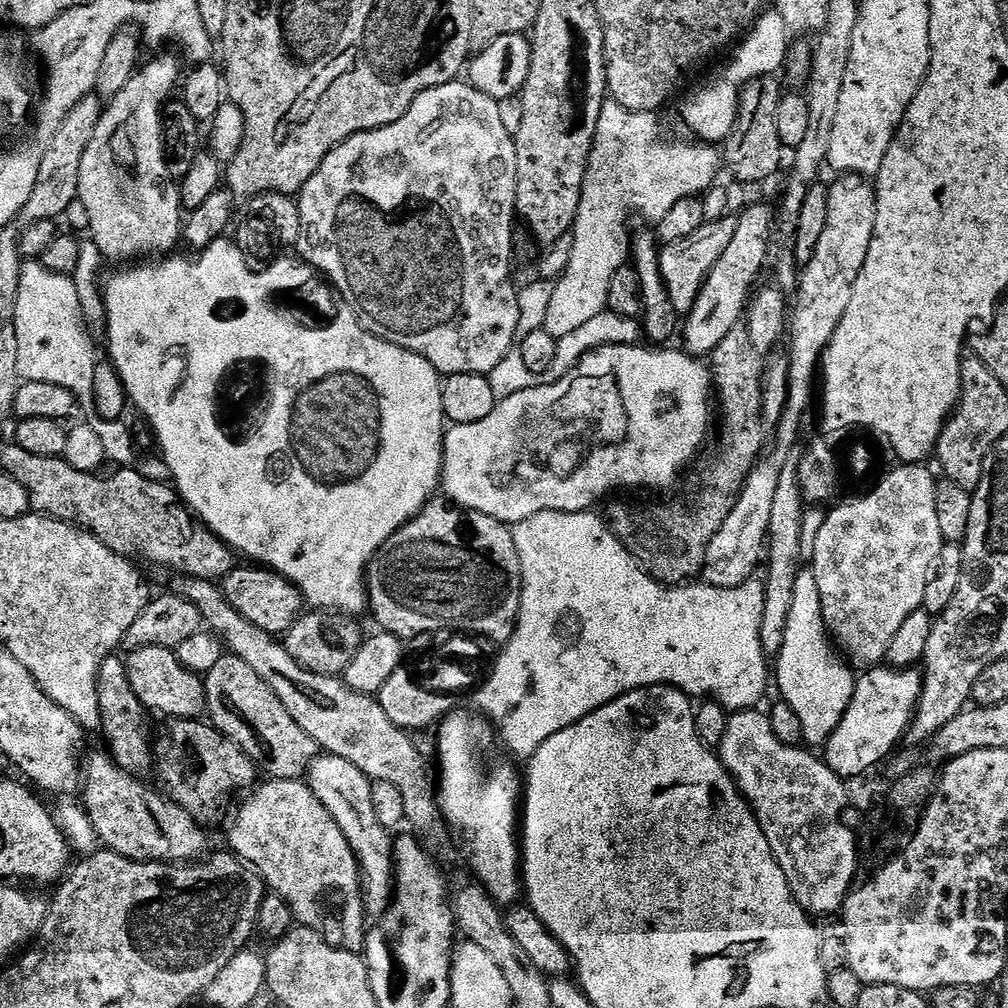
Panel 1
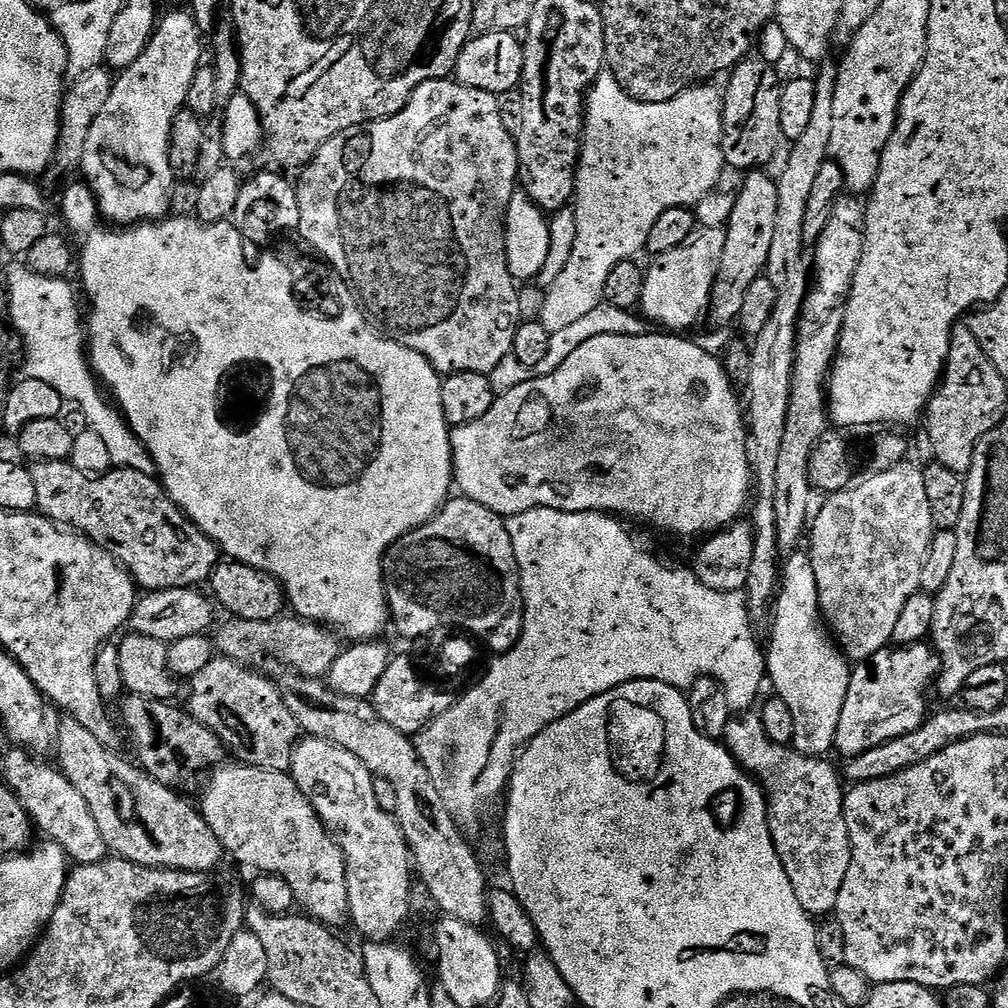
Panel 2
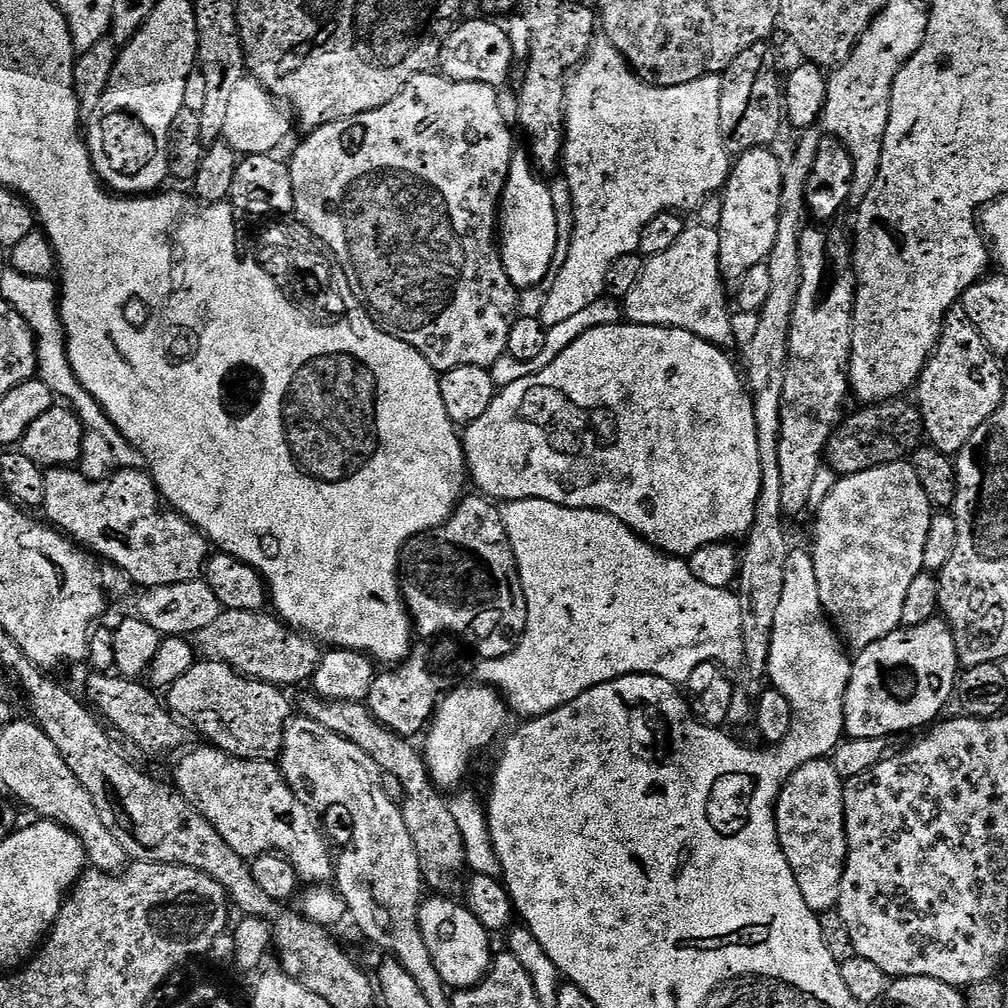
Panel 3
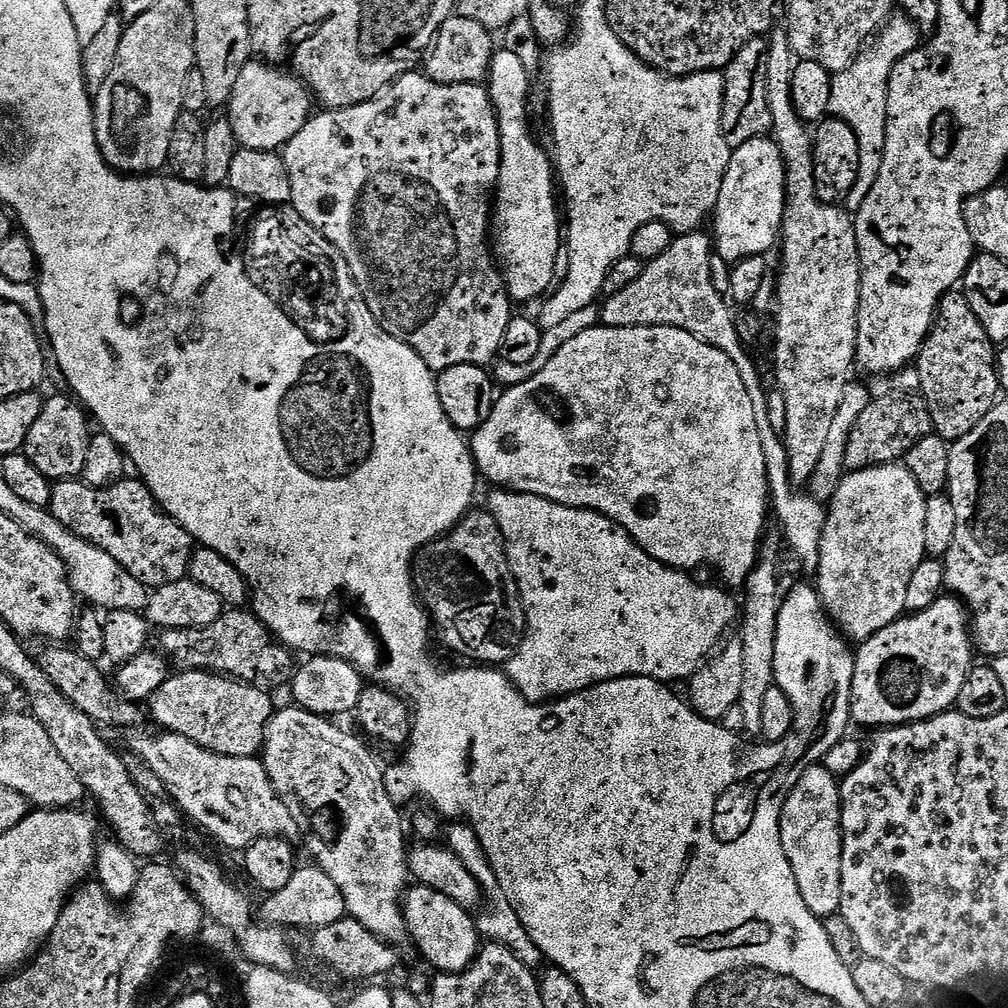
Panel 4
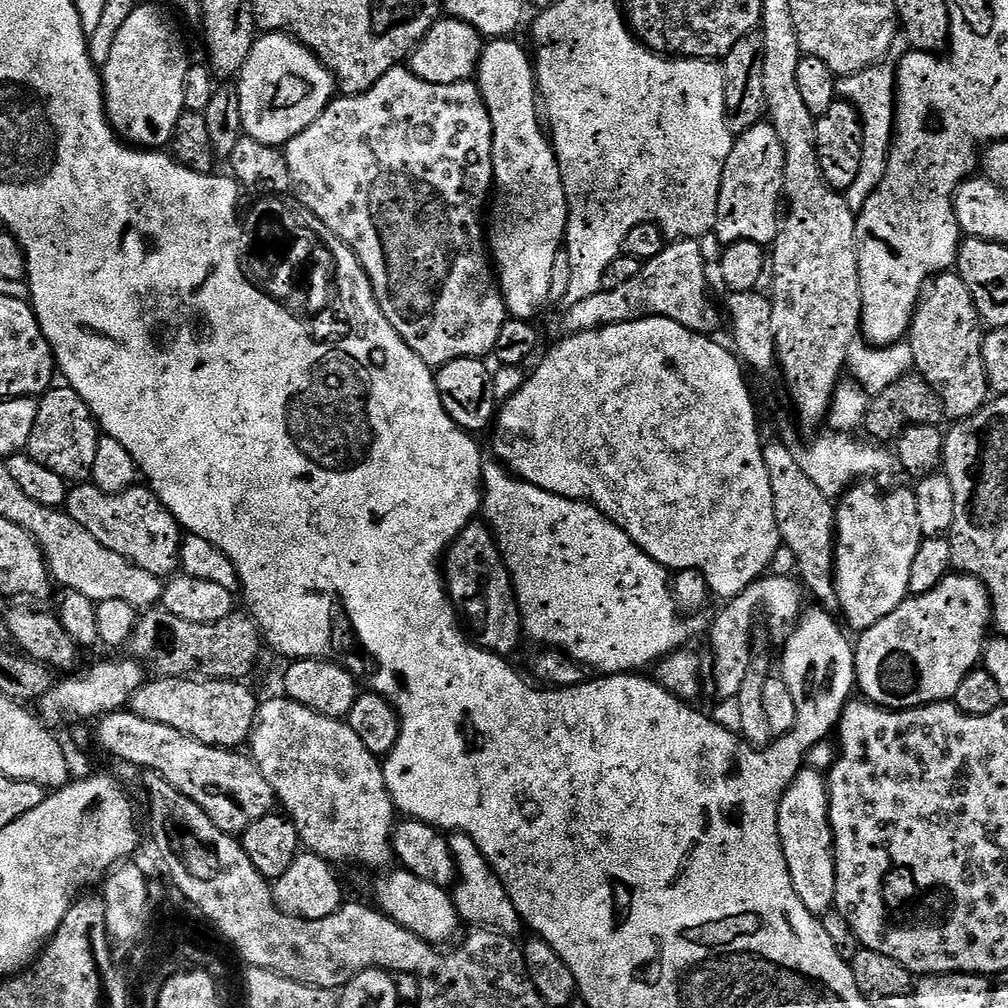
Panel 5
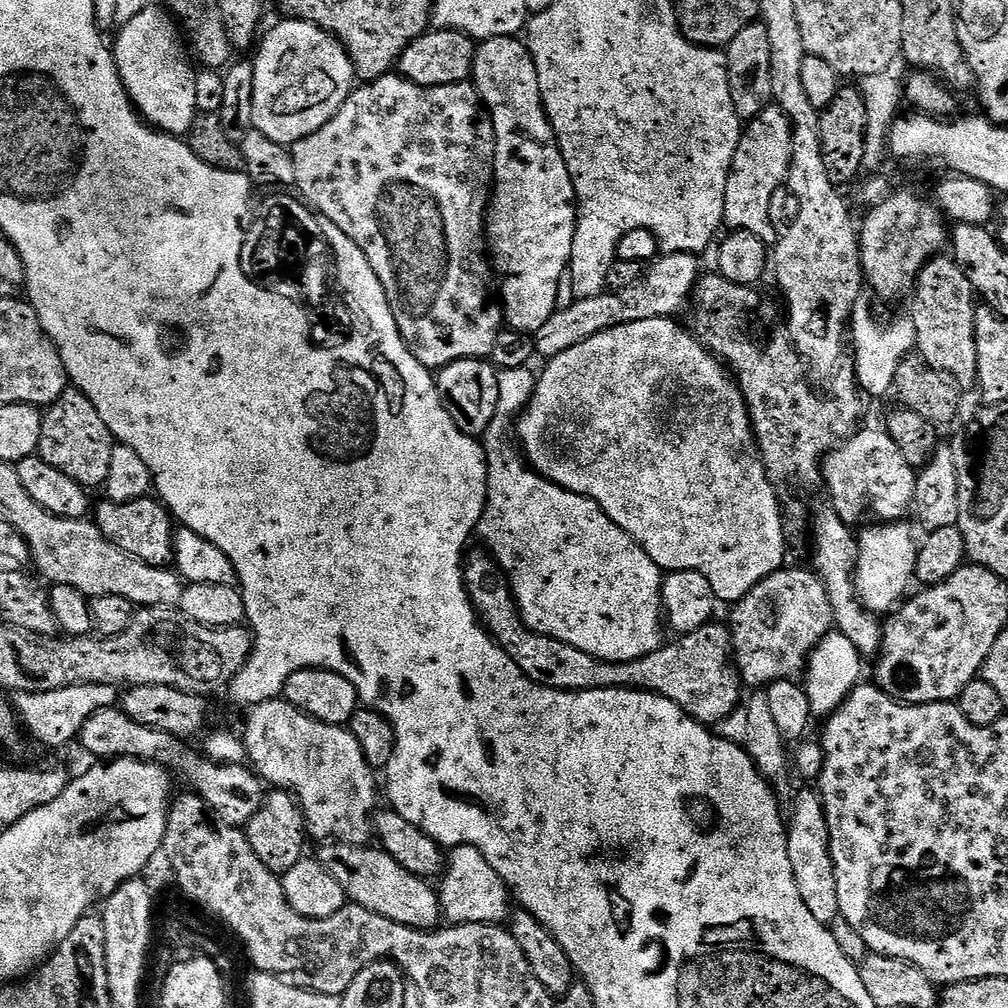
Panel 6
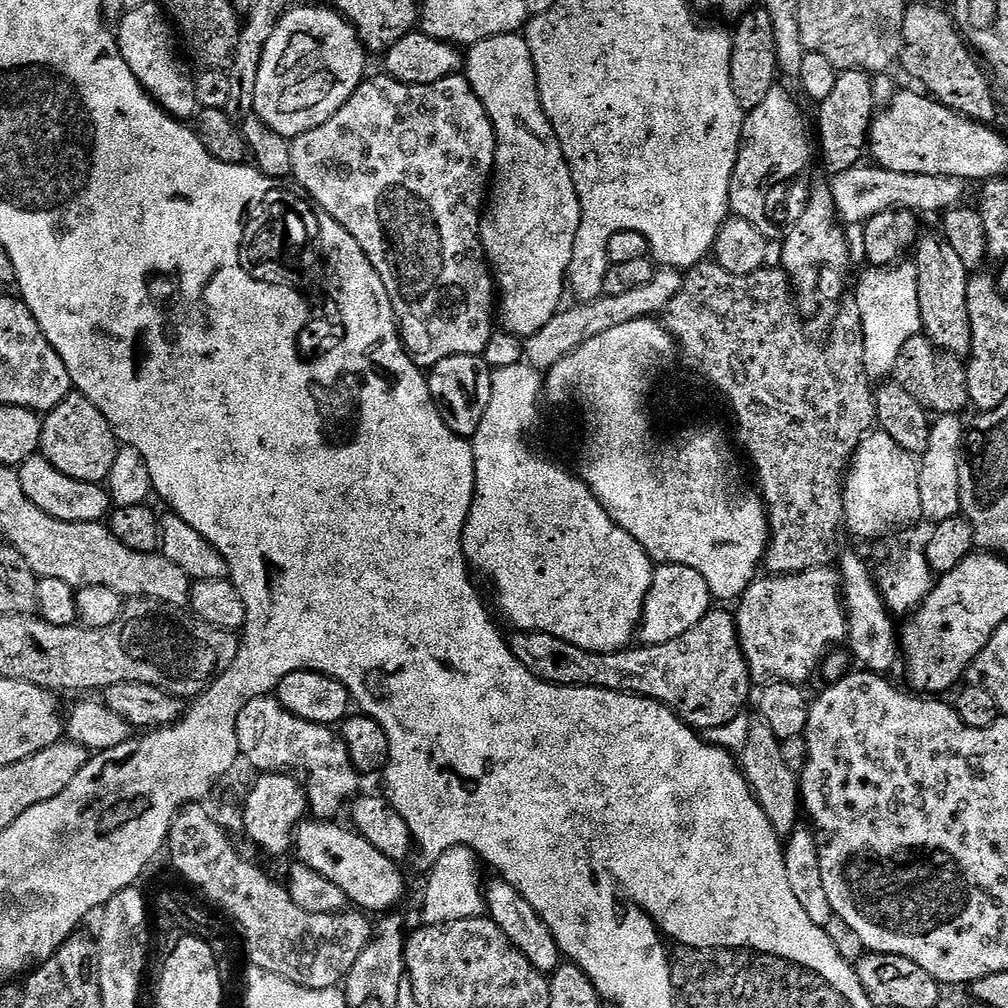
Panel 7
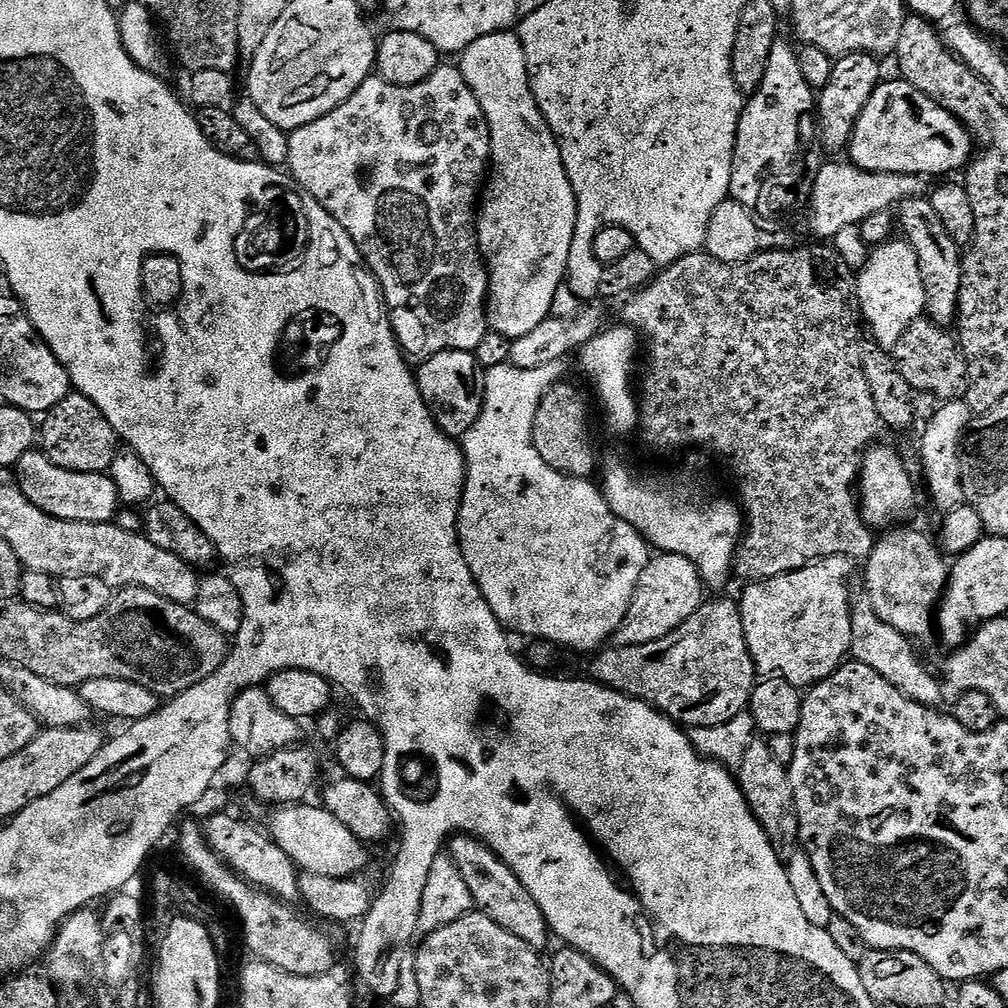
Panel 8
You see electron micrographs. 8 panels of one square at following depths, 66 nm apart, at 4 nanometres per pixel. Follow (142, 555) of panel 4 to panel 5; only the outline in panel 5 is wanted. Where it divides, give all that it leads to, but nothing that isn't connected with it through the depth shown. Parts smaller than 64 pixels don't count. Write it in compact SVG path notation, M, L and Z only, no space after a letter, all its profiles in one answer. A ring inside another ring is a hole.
M80 482L69 491L66 511L82 530L90 530L106 550L122 554L146 574L168 578L180 568L181 526L147 486L133 486L115 496L98 490L91 482Z

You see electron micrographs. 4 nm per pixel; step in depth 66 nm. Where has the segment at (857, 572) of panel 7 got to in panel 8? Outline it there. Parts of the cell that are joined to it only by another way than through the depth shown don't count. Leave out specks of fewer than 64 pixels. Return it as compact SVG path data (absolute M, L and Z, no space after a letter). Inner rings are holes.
M864 594L855 601L851 618L851 659L882 675L901 694L928 707L941 707L942 688L939 682L931 676L927 668L918 661L915 644L911 637L902 634L888 622L878 618L874 610L872 597Z

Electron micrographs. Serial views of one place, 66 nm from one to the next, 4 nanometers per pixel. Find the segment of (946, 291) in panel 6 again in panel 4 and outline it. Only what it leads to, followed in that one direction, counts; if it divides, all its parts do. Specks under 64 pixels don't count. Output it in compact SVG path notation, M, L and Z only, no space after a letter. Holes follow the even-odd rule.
M963 291L946 293L940 300L936 320L918 357L919 391L928 403L935 435L955 442L970 434L970 430L974 430L974 426L978 426L978 422L990 414L1002 396L996 369L997 359L997 349L986 330L982 330L982 322L978 322L974 310L970 310L970 302L964 297Z

